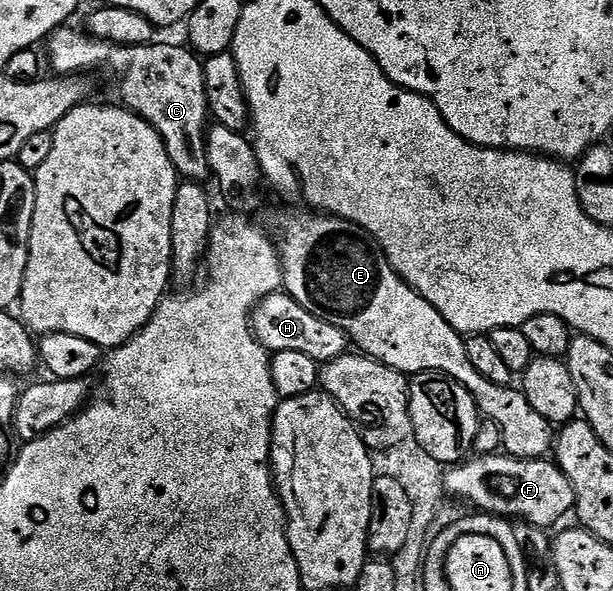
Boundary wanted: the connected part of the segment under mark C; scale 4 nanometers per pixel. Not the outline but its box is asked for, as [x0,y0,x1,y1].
[49,27,211,182]

